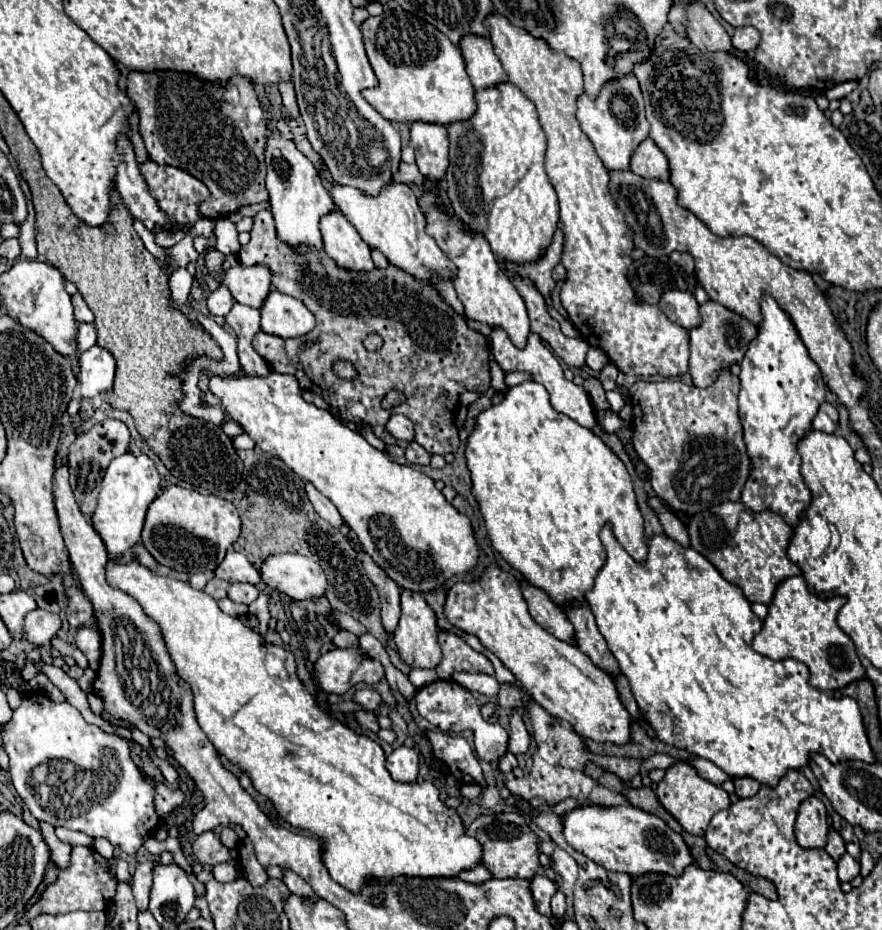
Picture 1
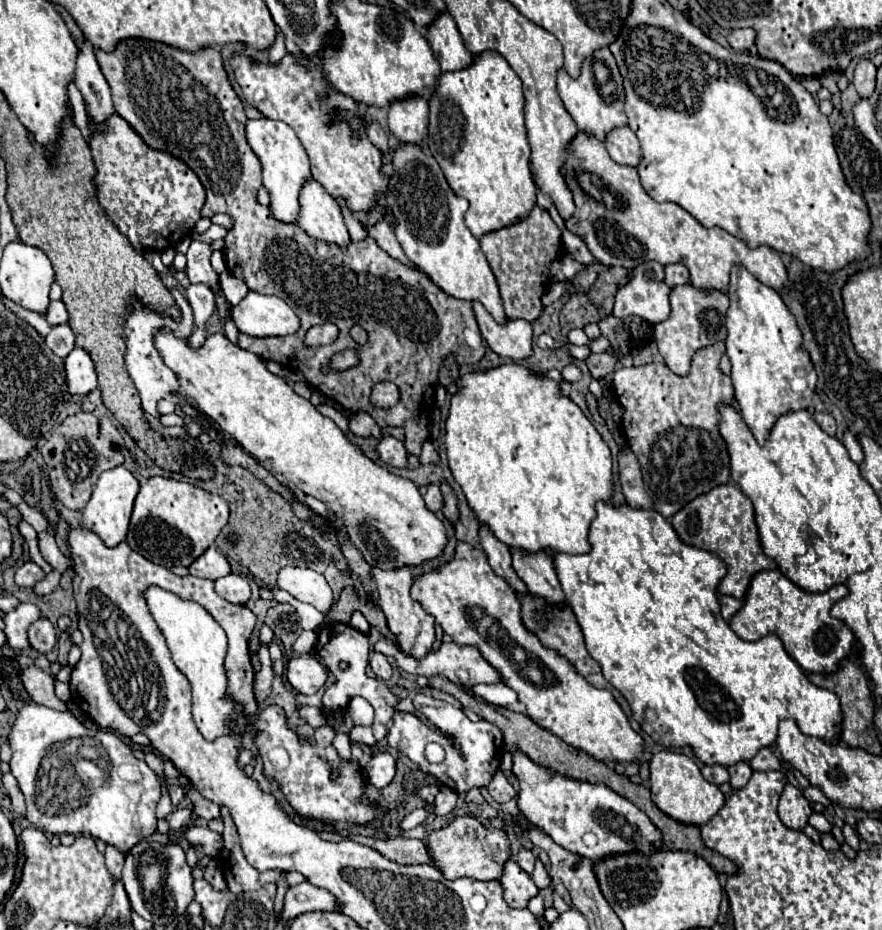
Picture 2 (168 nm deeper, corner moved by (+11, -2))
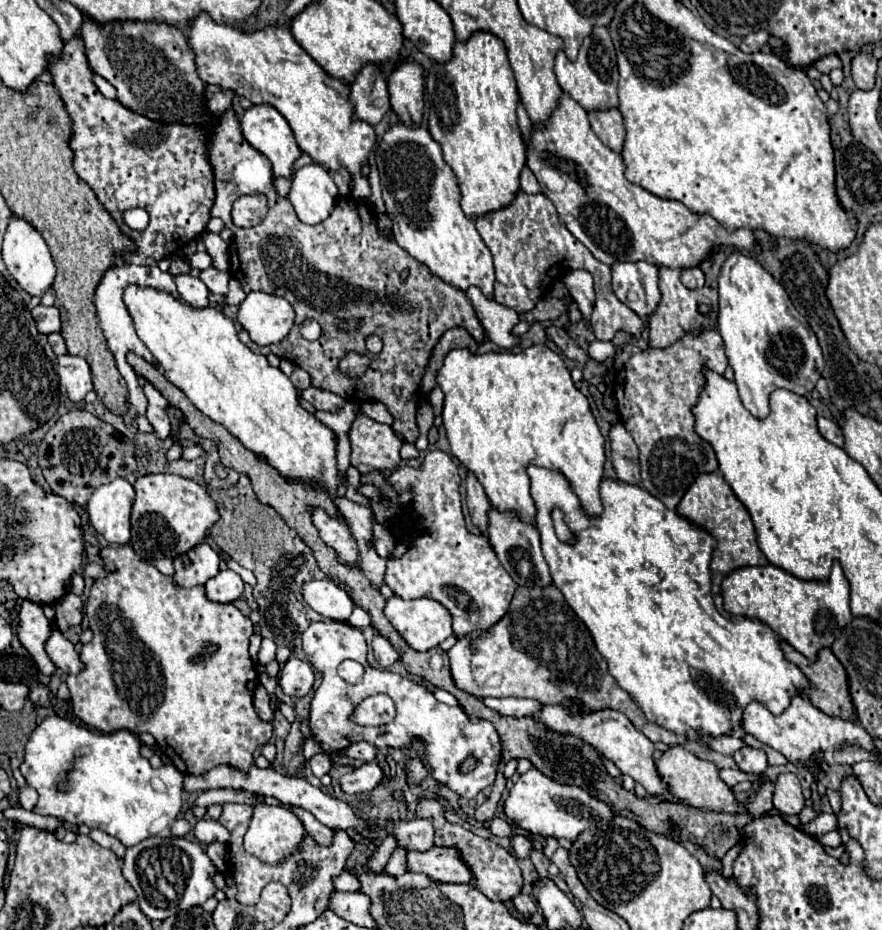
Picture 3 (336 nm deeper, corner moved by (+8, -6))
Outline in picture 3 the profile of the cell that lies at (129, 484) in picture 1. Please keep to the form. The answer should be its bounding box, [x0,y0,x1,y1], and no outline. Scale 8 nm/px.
[88,477,134,545]

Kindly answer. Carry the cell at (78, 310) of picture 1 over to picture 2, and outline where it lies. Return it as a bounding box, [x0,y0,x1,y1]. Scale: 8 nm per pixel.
[47,301,69,327]

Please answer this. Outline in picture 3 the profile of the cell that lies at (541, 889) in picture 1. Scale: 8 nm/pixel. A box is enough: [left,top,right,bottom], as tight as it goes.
[414,799,522,901]

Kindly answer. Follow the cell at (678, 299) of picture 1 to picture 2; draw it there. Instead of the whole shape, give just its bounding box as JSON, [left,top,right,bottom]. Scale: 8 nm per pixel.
[613,263,669,325]

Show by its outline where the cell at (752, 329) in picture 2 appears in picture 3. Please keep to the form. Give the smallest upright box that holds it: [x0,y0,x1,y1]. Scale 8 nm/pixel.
[716,251,824,419]

